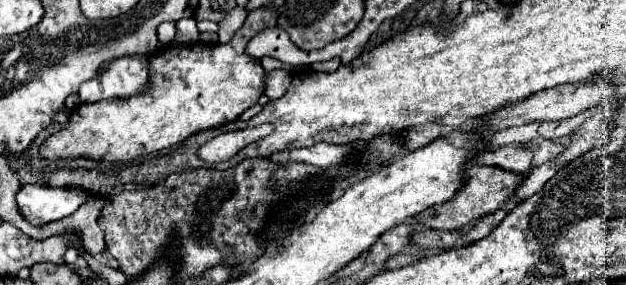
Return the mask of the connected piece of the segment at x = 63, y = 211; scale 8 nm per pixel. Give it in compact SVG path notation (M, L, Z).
M23 185L17 191L17 205L23 219L31 225L45 225L55 219L69 217L87 201L85 189L49 187L49 185Z

